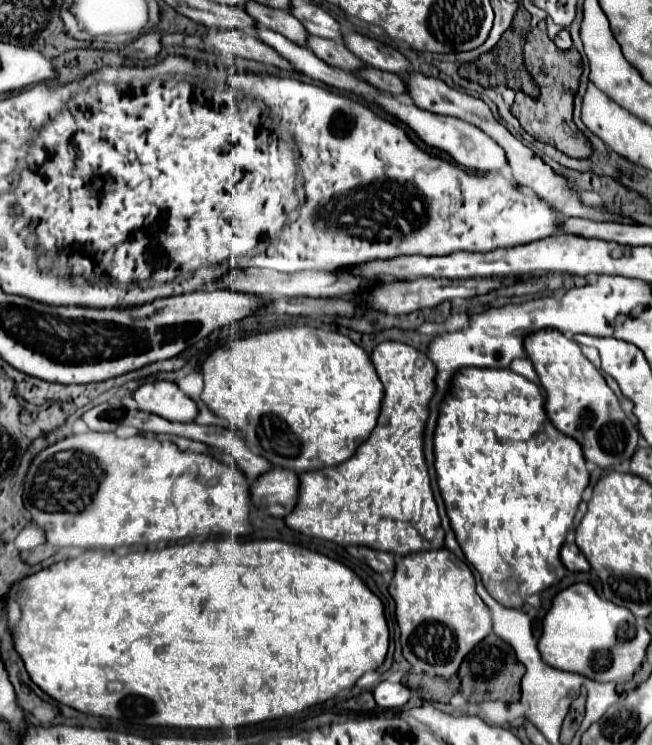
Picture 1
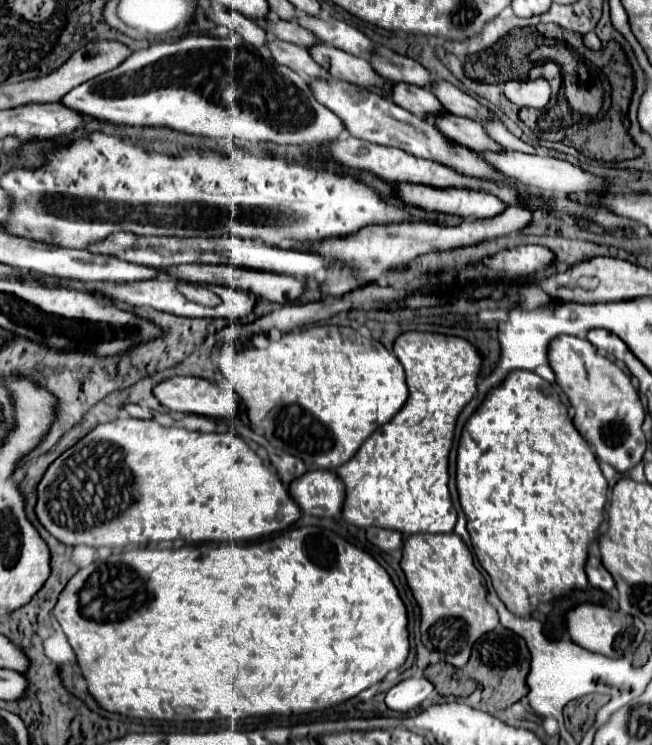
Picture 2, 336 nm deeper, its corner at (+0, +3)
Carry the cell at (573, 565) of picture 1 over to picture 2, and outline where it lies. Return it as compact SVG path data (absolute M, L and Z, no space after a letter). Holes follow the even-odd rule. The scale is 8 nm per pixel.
M590 556L588 562L586 562L586 574L588 574L588 580L590 580L590 586L602 590L602 592L610 592L616 584L614 584L614 578L610 576L610 572L602 566L600 558L596 556Z

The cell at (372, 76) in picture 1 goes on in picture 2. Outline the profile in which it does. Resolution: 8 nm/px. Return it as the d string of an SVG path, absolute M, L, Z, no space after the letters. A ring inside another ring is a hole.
M444 114L444 118L436 118L436 126L448 138L464 144L476 152L506 152L500 144L496 144L484 130L480 122L472 122L468 118L460 118L454 114Z

